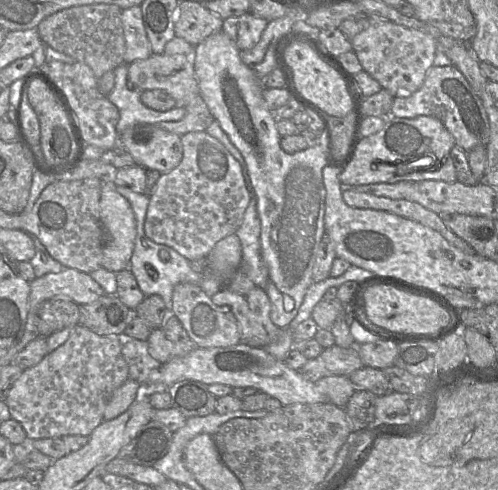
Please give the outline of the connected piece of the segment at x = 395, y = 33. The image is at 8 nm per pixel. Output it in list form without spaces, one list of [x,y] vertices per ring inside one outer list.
[[[368,17],[368,26],[350,41],[363,70],[394,97],[409,96],[421,88],[437,50],[431,35],[380,17]]]

